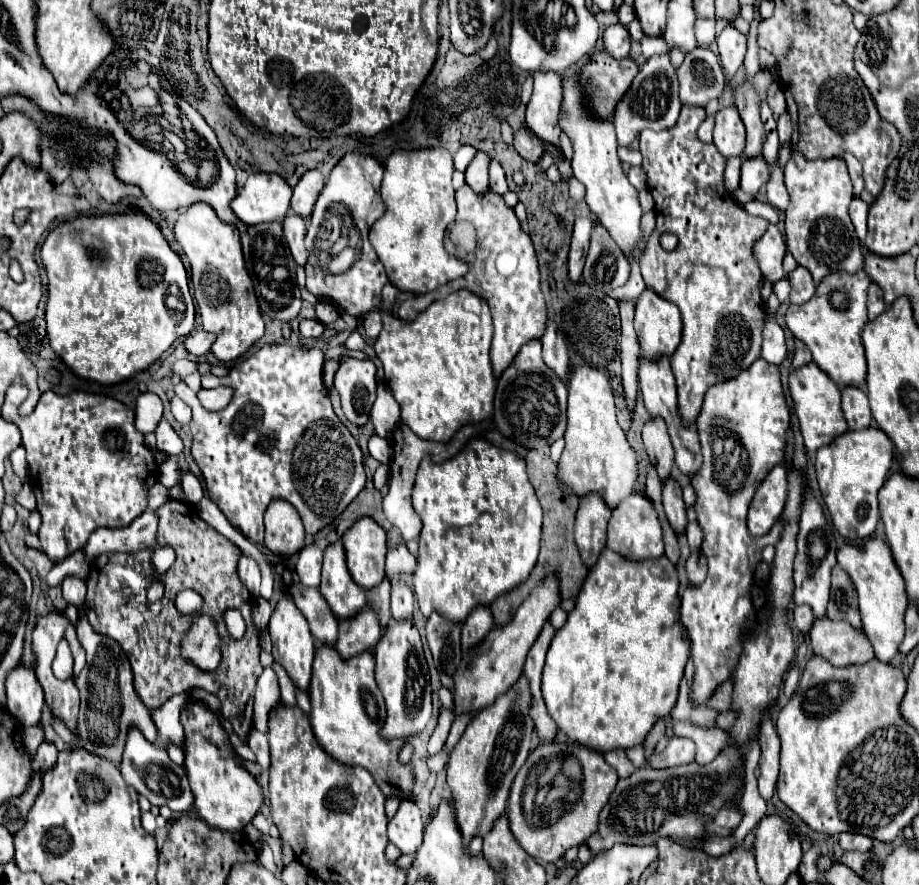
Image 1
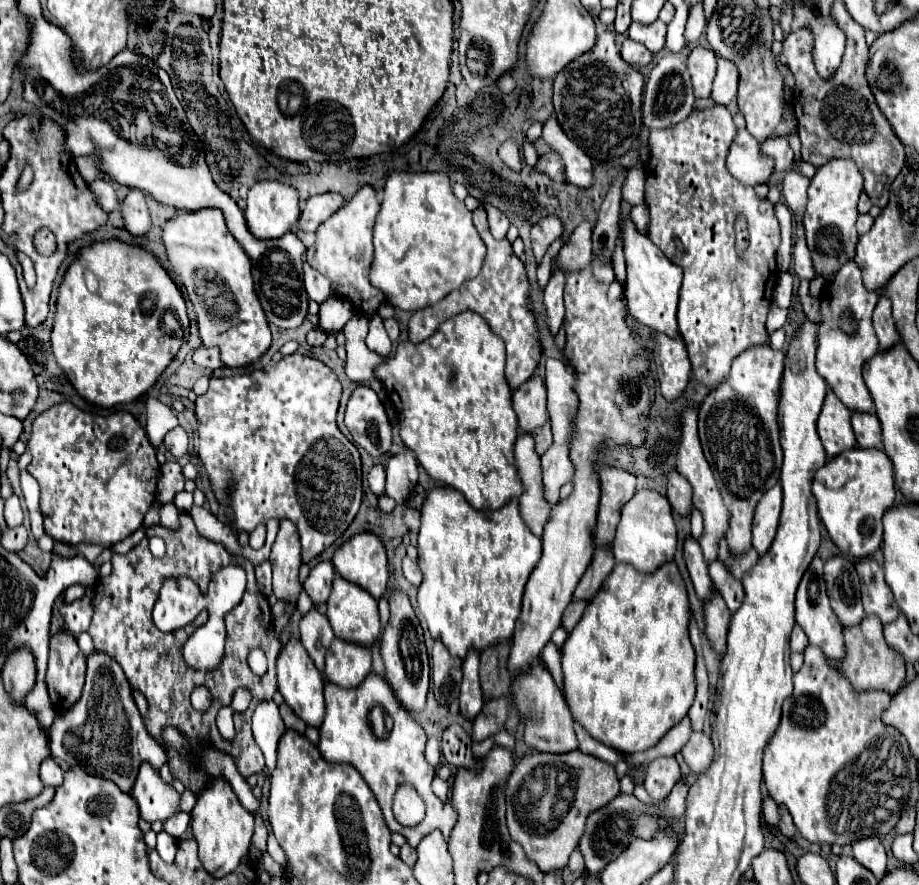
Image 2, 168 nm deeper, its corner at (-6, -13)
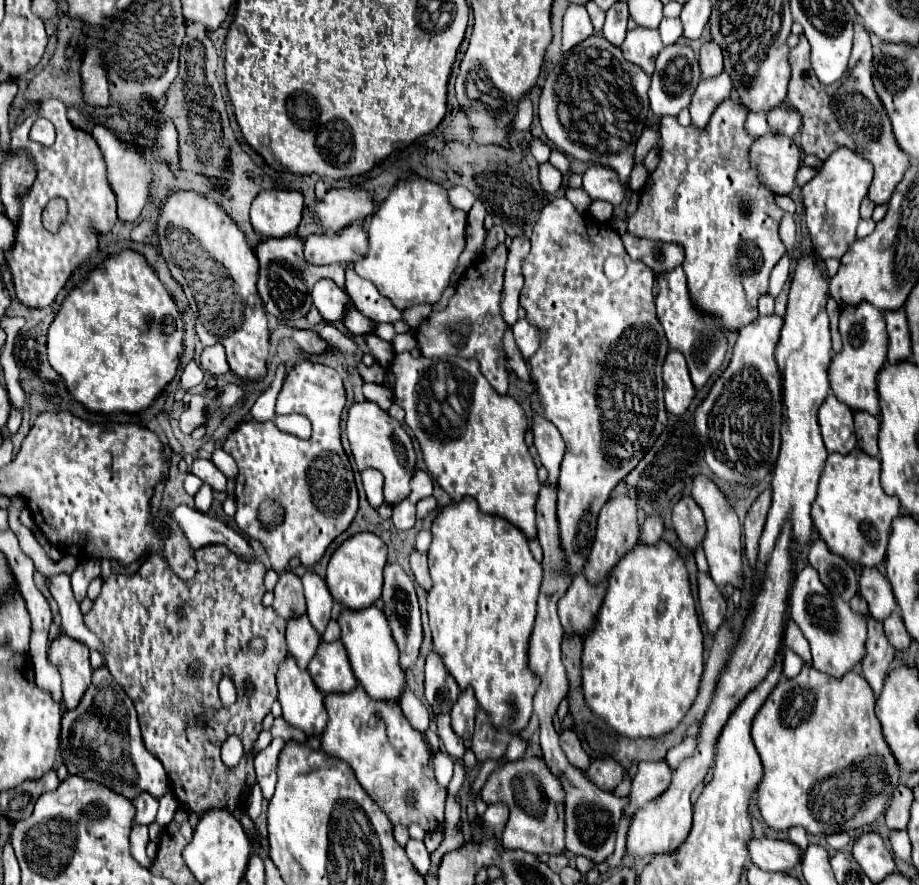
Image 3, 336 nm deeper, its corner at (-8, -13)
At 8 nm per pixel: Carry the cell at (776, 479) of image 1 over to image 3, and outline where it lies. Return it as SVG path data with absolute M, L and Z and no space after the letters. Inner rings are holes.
M768 488L756 498L756 502L750 506L748 516L744 520L744 546L746 546L746 558L752 568L756 566L758 560L758 542L764 532L770 504L772 504L772 490Z

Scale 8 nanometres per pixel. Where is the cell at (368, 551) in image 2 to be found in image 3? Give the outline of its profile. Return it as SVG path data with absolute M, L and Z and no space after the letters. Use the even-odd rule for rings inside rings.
M360 532L352 538L348 538L346 542L342 542L334 550L334 554L328 562L328 570L326 570L326 584L328 584L334 600L338 600L342 606L352 608L352 610L372 606L382 596L386 562L388 562L386 544L372 532Z

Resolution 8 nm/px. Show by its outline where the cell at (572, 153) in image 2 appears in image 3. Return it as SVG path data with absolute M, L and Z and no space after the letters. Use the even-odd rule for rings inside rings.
M592 166L584 172L584 190L592 200L606 200L618 206L624 200L626 188L620 184L618 174L606 166Z

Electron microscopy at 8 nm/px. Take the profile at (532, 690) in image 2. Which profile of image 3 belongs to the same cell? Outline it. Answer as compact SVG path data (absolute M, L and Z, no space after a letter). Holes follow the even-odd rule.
M570 728L564 730L560 734L560 746L562 746L562 752L566 754L566 758L568 758L568 762L572 766L586 770L586 764L590 762L590 756L584 752L582 742L580 742L576 730L570 730Z

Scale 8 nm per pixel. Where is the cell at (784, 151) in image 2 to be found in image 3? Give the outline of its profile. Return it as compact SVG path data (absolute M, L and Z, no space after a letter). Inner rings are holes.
M780 104L774 112L768 116L768 124L772 128L774 136L788 136L794 138L800 132L802 118L796 110L786 110L788 104Z

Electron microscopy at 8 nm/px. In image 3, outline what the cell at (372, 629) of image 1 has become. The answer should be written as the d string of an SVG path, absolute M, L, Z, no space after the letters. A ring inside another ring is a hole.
M340 640L332 644L322 642L318 646L316 656L308 664L308 672L314 676L314 682L324 694L350 692L354 690L354 686L358 686L358 680L352 672L344 644Z

